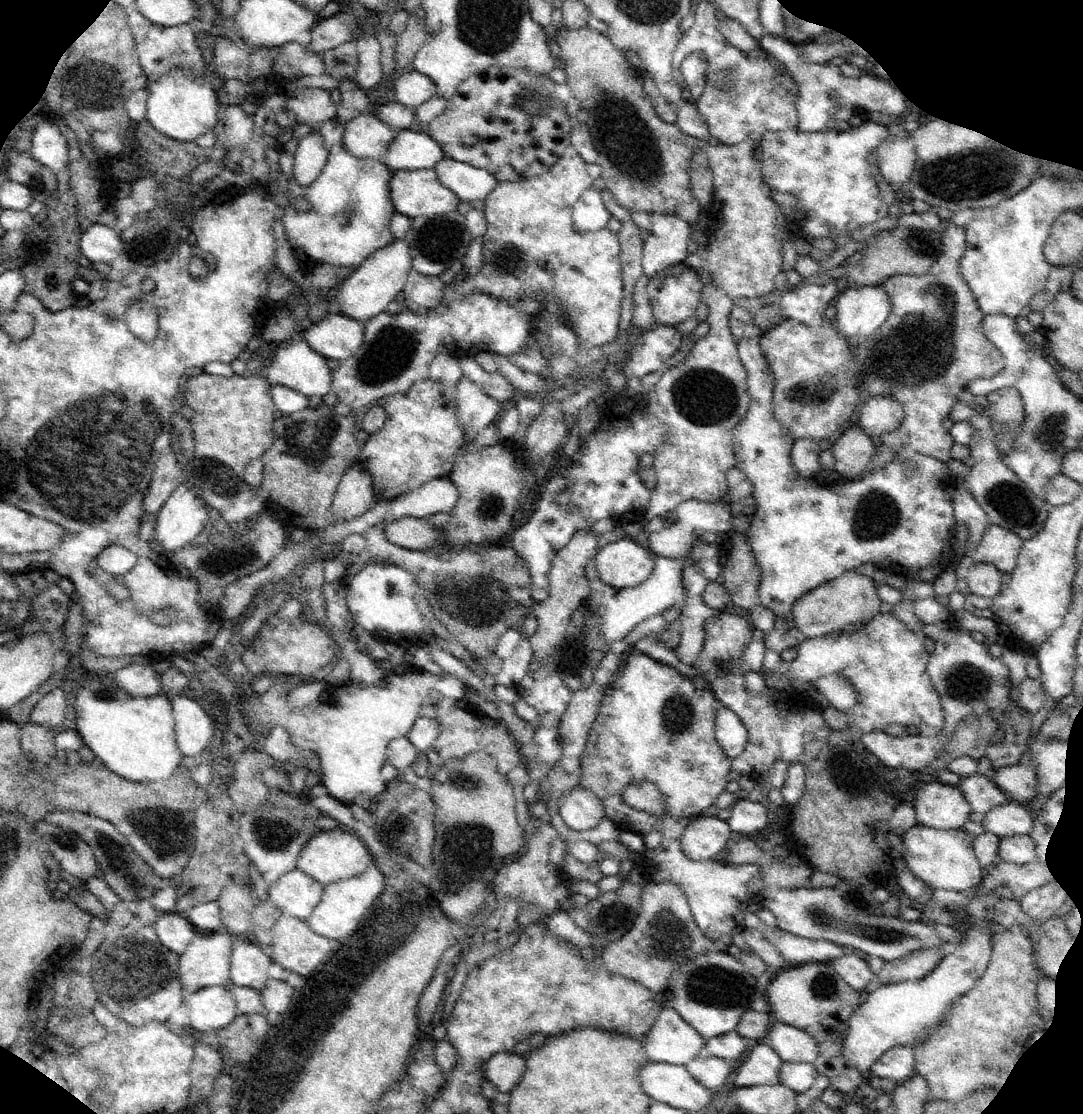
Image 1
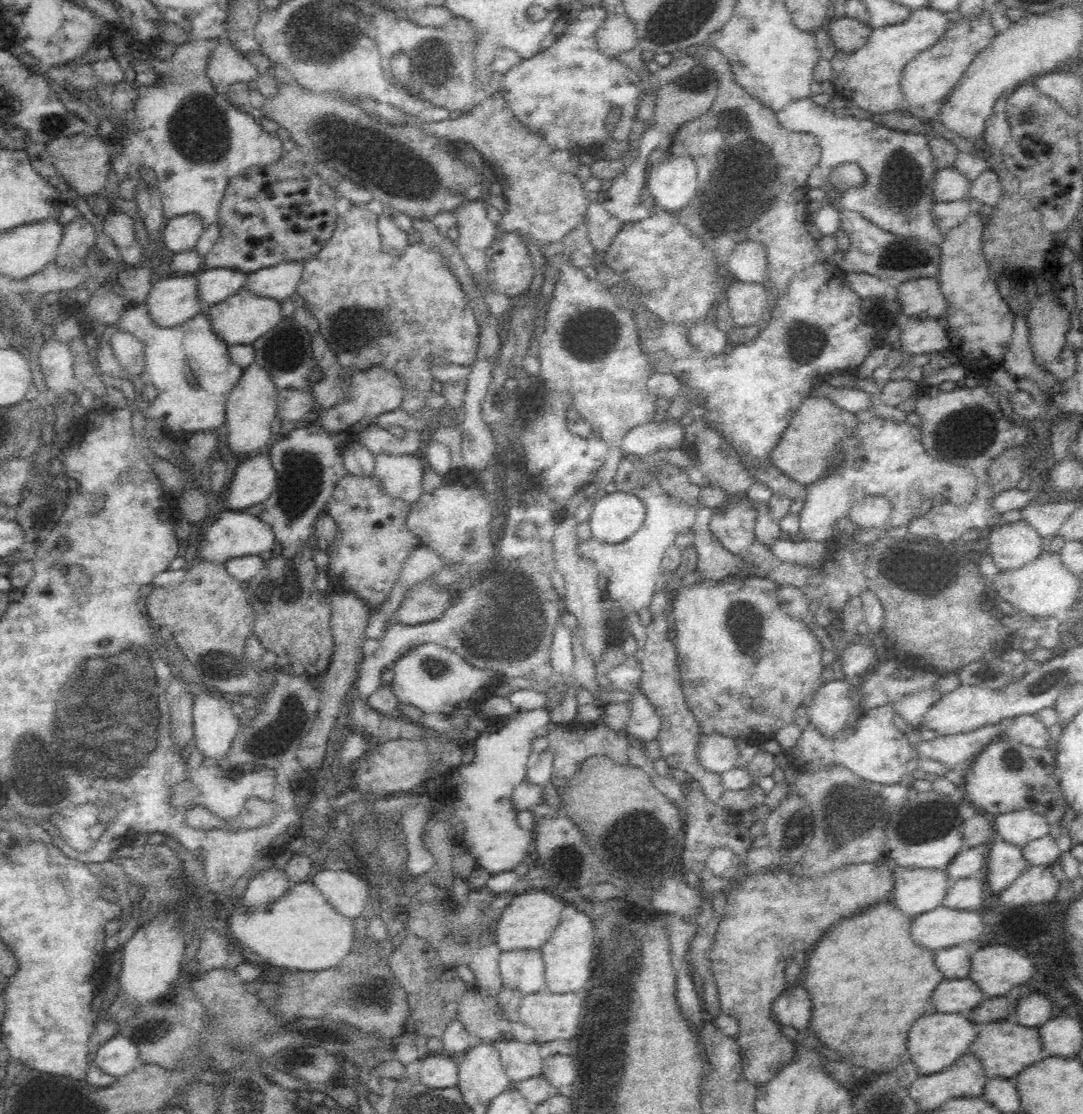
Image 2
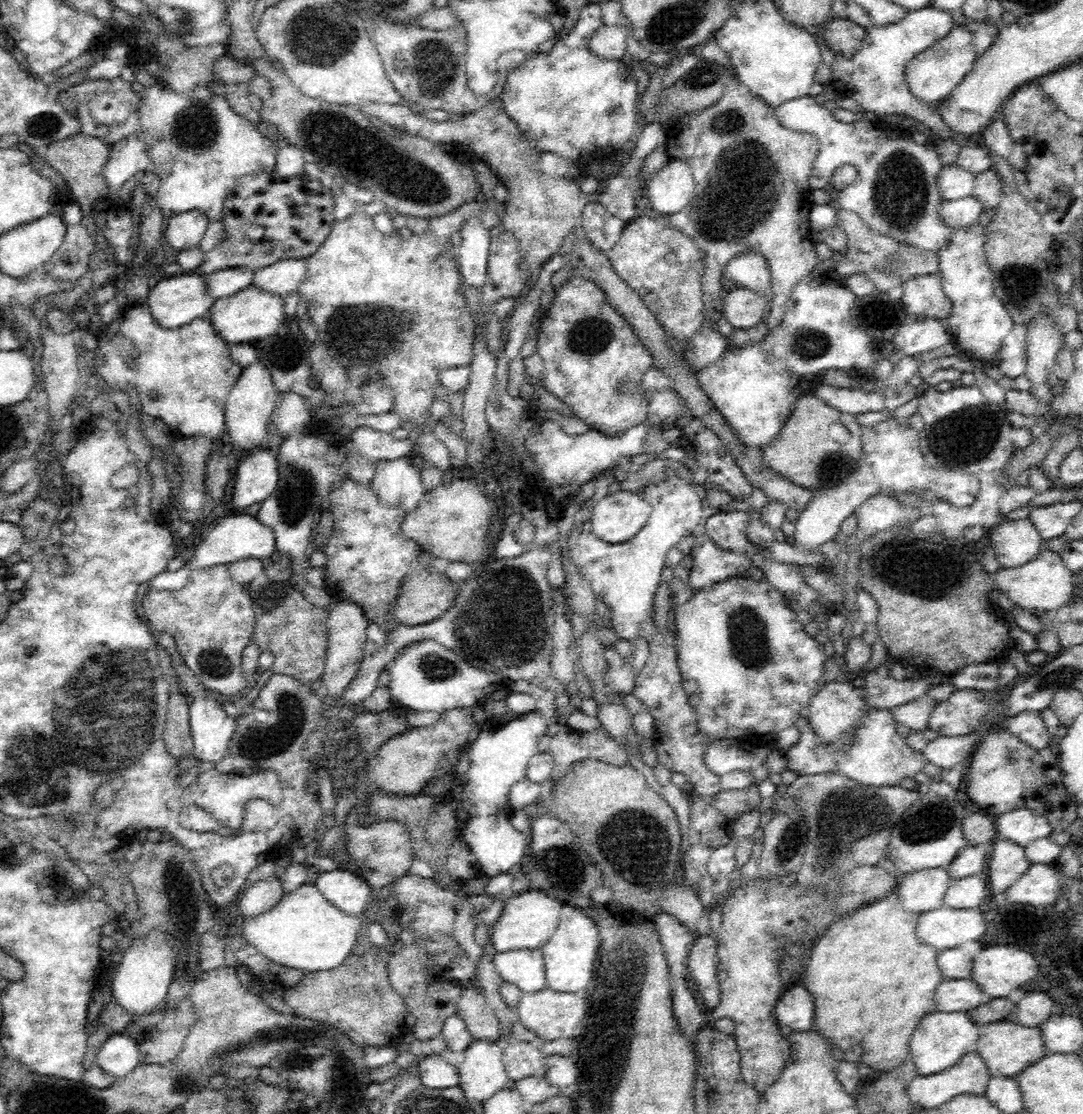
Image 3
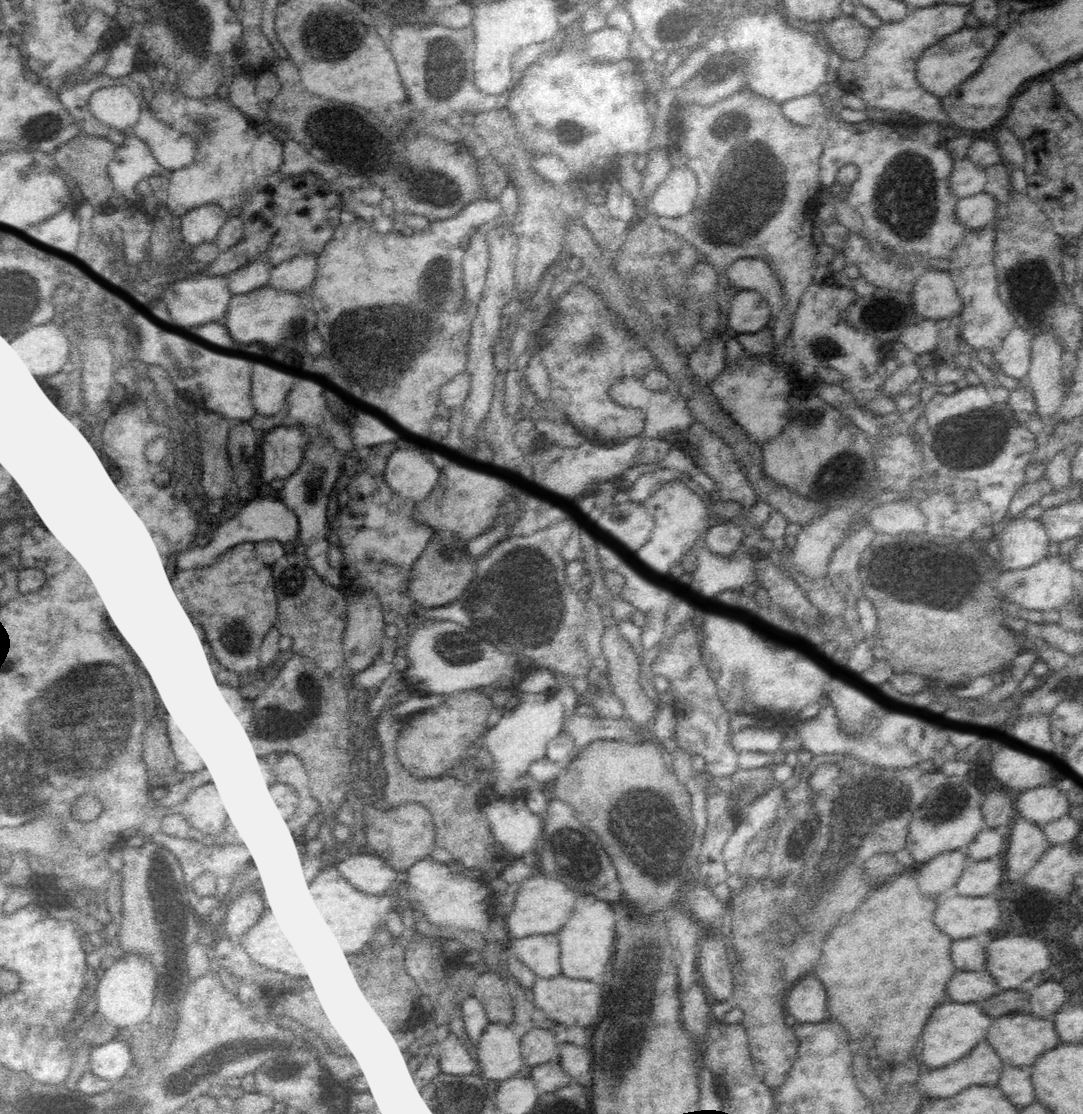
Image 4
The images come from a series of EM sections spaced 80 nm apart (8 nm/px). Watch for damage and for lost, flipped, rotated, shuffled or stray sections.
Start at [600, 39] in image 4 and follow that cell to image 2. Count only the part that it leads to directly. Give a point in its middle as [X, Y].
[618, 34]

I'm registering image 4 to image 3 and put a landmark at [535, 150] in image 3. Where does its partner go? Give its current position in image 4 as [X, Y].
[543, 149]

